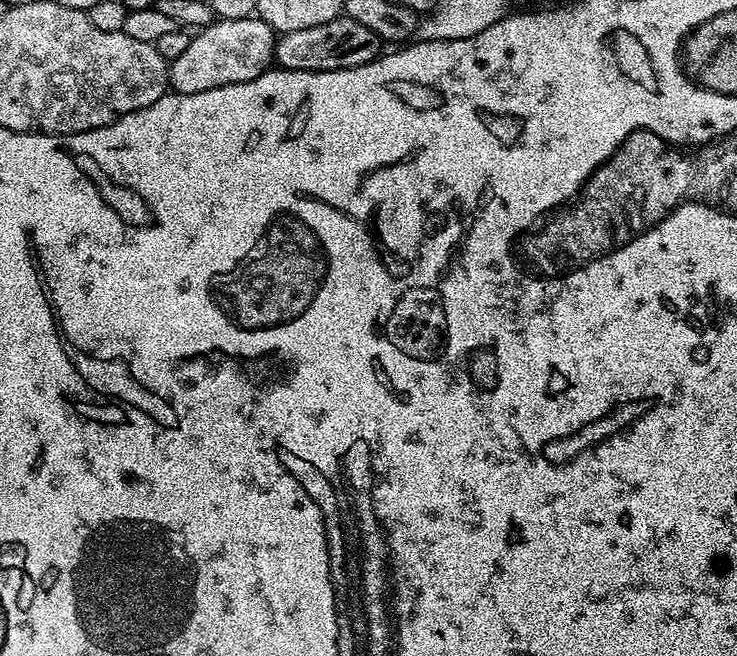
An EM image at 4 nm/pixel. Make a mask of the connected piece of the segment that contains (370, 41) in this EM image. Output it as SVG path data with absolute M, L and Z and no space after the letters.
M343 14L334 17L322 26L309 26L306 30L290 30L276 42L275 63L286 70L299 72L329 72L343 68L357 68L368 64L381 55L382 41L374 30L354 22L354 18Z

